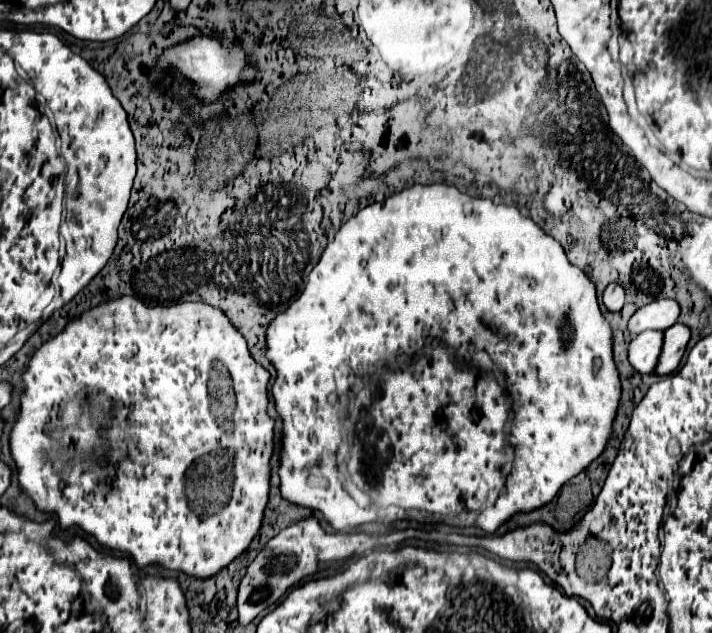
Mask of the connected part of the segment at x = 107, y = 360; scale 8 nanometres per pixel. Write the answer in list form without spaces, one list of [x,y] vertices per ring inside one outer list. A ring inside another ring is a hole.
[[[120,297],[120,299],[114,299],[114,301],[108,301],[108,303],[102,303],[102,305],[98,305],[98,307],[96,307],[96,309],[92,309],[92,311],[86,311],[86,313],[82,313],[82,315],[80,315],[80,317],[78,317],[78,319],[74,319],[74,321],[70,321],[70,323],[68,323],[68,327],[66,327],[66,329],[64,329],[64,331],[62,331],[62,333],[58,333],[58,335],[56,335],[56,337],[54,337],[54,339],[50,339],[50,341],[46,341],[46,343],[44,343],[44,345],[42,345],[42,347],[40,347],[40,349],[38,349],[38,351],[36,351],[36,353],[34,353],[34,357],[32,357],[32,361],[30,361],[30,367],[28,367],[28,369],[26,369],[26,373],[24,373],[24,381],[26,381],[26,387],[24,387],[24,391],[22,391],[22,393],[20,393],[20,399],[22,399],[22,413],[20,413],[20,415],[18,415],[18,421],[16,421],[16,423],[14,423],[14,429],[12,429],[12,431],[11,431],[11,434],[10,434],[10,450],[11,450],[11,454],[12,454],[12,457],[13,457],[13,459],[14,459],[14,462],[15,462],[15,464],[16,464],[16,469],[17,469],[17,473],[18,473],[18,480],[19,480],[19,483],[20,483],[20,486],[21,486],[21,487],[22,487],[22,491],[24,491],[24,493],[26,493],[26,495],[28,495],[28,496],[29,496],[29,497],[30,497],[30,498],[31,498],[31,499],[32,499],[32,500],[33,500],[33,501],[34,501],[34,503],[35,503],[35,505],[36,505],[36,507],[37,507],[37,509],[40,509],[40,511],[56,511],[56,513],[58,513],[58,520],[59,520],[59,523],[60,523],[60,527],[61,527],[61,529],[63,529],[63,530],[66,530],[66,531],[68,531],[68,530],[70,530],[70,529],[72,529],[72,528],[73,528],[73,527],[76,527],[76,526],[78,526],[78,528],[80,528],[80,529],[82,529],[82,530],[84,530],[84,531],[85,531],[85,532],[87,532],[87,533],[89,533],[89,534],[91,534],[91,535],[92,535],[92,533],[90,533],[90,531],[96,531],[96,529],[98,529],[98,535],[93,535],[93,536],[94,536],[94,537],[95,537],[95,538],[96,538],[96,540],[97,540],[97,541],[98,541],[98,542],[99,542],[99,543],[100,543],[100,545],[102,545],[102,546],[103,546],[103,547],[110,547],[110,549],[114,549],[114,551],[120,551],[120,553],[130,553],[130,559],[132,559],[132,561],[134,561],[134,563],[136,563],[136,565],[138,565],[138,567],[140,567],[140,569],[144,569],[144,567],[146,567],[146,565],[162,565],[162,567],[166,567],[166,569],[180,569],[180,571],[182,571],[182,573],[186,573],[186,575],[194,575],[194,577],[202,577],[202,579],[208,579],[208,577],[212,577],[212,575],[216,575],[216,573],[218,573],[218,571],[220,571],[220,569],[222,569],[222,567],[226,567],[226,565],[228,565],[228,563],[232,563],[232,561],[234,561],[234,559],[236,559],[236,557],[238,557],[238,555],[240,555],[240,553],[244,553],[244,549],[246,549],[246,547],[248,547],[248,545],[250,545],[250,541],[252,541],[252,537],[254,537],[254,535],[256,535],[256,533],[258,533],[258,529],[260,529],[260,523],[262,523],[262,517],[264,517],[264,507],[266,507],[266,503],[268,503],[268,489],[270,489],[270,483],[268,483],[268,481],[270,481],[270,457],[272,457],[272,429],[274,429],[274,419],[272,419],[272,417],[270,417],[270,415],[268,415],[268,379],[270,379],[270,373],[268,373],[268,371],[266,371],[266,369],[264,369],[264,367],[260,367],[260,365],[258,365],[258,363],[256,363],[256,361],[254,361],[254,359],[252,359],[252,355],[250,355],[250,353],[248,353],[248,347],[246,347],[246,341],[244,341],[244,337],[242,337],[242,335],[240,335],[240,333],[238,333],[238,331],[236,331],[236,327],[234,327],[234,325],[232,325],[232,323],[230,323],[230,321],[228,321],[228,317],[226,317],[226,315],[224,315],[224,313],[222,313],[222,311],[220,311],[220,309],[216,309],[216,307],[210,307],[210,305],[206,305],[206,303],[178,303],[178,305],[172,305],[172,307],[148,307],[148,305],[144,305],[144,303],[142,303],[142,301],[140,301],[140,299],[136,299],[136,297]],[[204,453],[208,453],[208,455],[210,455],[210,453],[212,453],[212,455],[210,455],[210,457],[212,457],[212,473],[214,473],[214,487],[216,487],[216,485],[218,485],[218,487],[220,487],[220,485],[222,485],[222,489],[224,489],[224,487],[226,487],[226,485],[228,485],[228,487],[230,487],[230,491],[216,491],[216,489],[212,489],[212,487],[206,487],[206,485],[204,485],[204,483],[200,483],[200,481],[206,481],[206,479],[204,479],[204,477],[202,477],[202,479],[200,479],[200,477],[198,477],[198,479],[196,479],[196,473],[200,473],[200,471],[202,471],[202,475],[206,475],[206,471],[208,471],[208,455],[204,455]]]

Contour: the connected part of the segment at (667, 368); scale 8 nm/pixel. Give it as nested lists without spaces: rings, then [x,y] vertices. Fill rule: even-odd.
[[[676,323],[664,331],[664,349],[662,349],[662,355],[660,355],[660,361],[656,367],[658,375],[668,375],[668,373],[676,371],[690,337],[692,337],[692,333],[690,333],[688,325],[684,327],[682,323]]]

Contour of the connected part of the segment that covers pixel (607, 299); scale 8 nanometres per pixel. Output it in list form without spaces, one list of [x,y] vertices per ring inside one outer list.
[[[610,283],[602,295],[602,301],[608,311],[620,311],[624,305],[624,287],[618,283]]]

